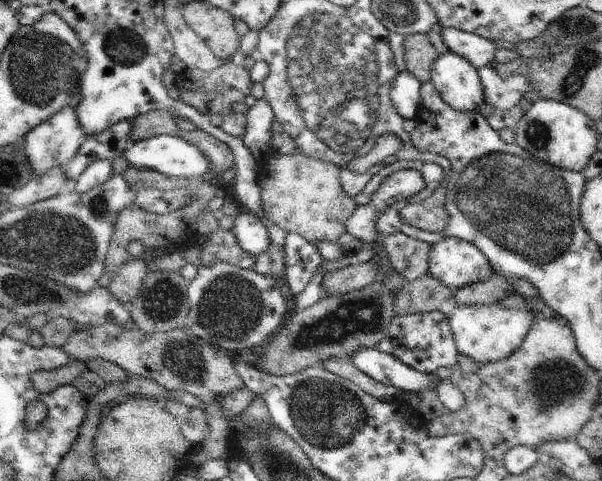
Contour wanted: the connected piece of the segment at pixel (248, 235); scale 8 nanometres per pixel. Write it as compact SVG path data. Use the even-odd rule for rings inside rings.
M252 212L240 213L235 217L232 232L241 249L245 249L249 255L258 256L269 247L269 226L266 220Z

